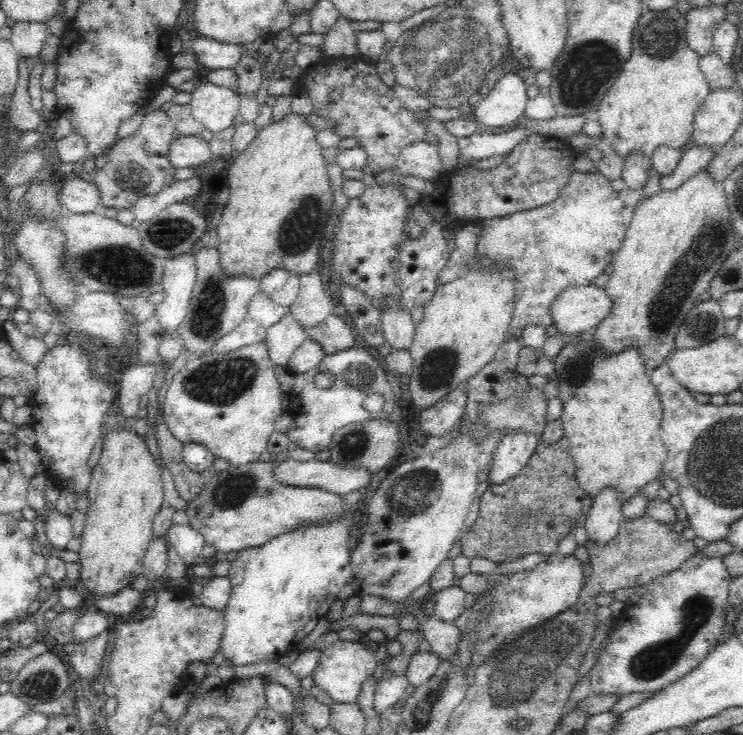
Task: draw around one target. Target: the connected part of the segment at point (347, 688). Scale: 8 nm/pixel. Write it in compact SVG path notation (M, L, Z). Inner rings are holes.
M338 639L321 651L320 662L313 671L314 685L328 693L334 703L356 703L363 684L377 667L377 656L359 641Z

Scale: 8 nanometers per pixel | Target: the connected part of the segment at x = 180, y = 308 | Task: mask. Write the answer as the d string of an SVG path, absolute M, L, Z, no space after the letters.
M191 253L178 254L164 262L164 299L154 305L154 313L160 327L164 332L168 332L168 335L179 330L188 314L196 272L196 258Z

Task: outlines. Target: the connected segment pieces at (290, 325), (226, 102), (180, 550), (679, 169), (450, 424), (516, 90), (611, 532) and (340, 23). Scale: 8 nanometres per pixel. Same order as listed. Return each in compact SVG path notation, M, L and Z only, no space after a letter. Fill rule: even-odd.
M288 311L280 322L267 329L265 343L271 361L277 368L286 368L292 353L306 338L307 332Z
M196 80L191 95L191 113L203 128L218 134L229 126L234 126L234 116L239 112L240 102L237 91L205 80Z
M174 523L167 530L168 540L174 546L178 556L188 565L194 563L201 555L206 544L205 538L192 525L182 525Z
M706 145L694 146L686 150L676 168L670 174L661 176L660 189L674 191L680 188L682 183L688 182L688 178L692 178L692 175L695 175L700 169L706 168L718 150Z
M461 386L445 394L435 405L424 409L419 421L425 438L441 436L455 428L457 420L463 415L466 399L466 391Z
M508 72L494 88L474 106L474 118L483 126L516 126L518 116L525 112L527 86L517 73Z
M614 487L603 488L593 497L591 507L581 521L588 540L596 541L598 545L609 543L618 534L619 526L624 520L622 506Z
M339 17L324 34L324 41L321 44L324 57L358 56L355 31L349 19Z

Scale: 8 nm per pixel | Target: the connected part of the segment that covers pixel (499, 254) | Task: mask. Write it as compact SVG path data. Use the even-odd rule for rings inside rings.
M598 170L589 173L574 171L571 174L569 184L564 186L560 197L556 201L550 202L548 205L537 207L536 209L522 210L513 214L487 220L487 225L482 228L482 233L480 235L481 237L479 238L480 240L477 246L477 252L475 256L469 260L468 266L470 267L470 270L472 270L472 268L478 268L478 264L482 264L484 260L487 260L487 262L493 262L493 266L495 266L496 271L510 270L510 273L514 275L515 308L507 337L516 337L516 339L518 339L518 343L521 344L522 330L524 330L526 326L530 326L530 324L538 324L539 326L544 326L546 328L552 325L553 319L550 310L552 301L556 300L556 296L558 296L562 290L567 289L568 287L593 284L592 280L594 280L594 278L597 276L600 276L600 274L604 272L606 266L613 263L614 256L616 255L616 252L620 250L625 234L628 230L628 226L631 224L634 209L635 208L627 207L622 200L620 200L619 193L613 190L611 187L611 182L607 180Z

